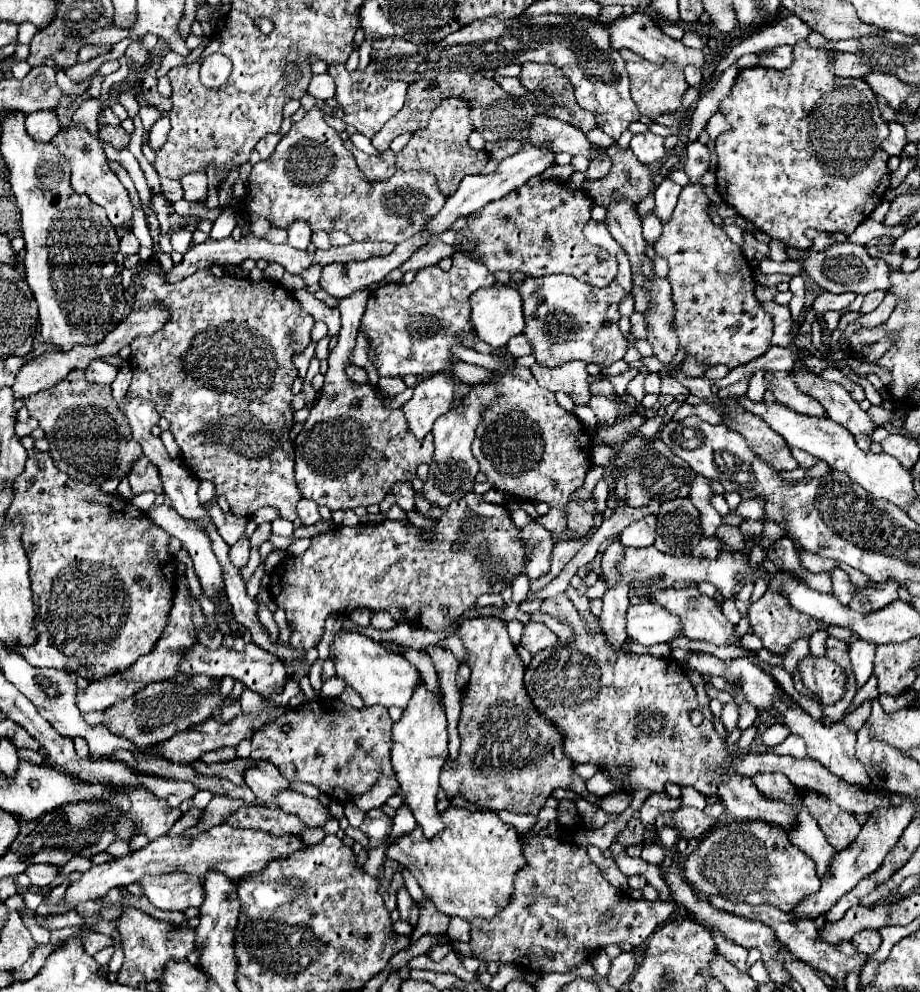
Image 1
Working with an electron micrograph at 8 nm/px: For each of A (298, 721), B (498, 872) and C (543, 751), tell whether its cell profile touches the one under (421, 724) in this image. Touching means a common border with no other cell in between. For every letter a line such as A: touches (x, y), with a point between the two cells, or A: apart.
A: touches (390, 749)
B: touches (436, 833)
C: touches (440, 773)

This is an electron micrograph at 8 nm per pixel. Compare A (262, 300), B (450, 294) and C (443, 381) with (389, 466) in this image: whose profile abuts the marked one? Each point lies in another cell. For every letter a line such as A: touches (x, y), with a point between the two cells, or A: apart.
A: touches (293, 473)
B: touches (364, 311)
C: touches (409, 430)

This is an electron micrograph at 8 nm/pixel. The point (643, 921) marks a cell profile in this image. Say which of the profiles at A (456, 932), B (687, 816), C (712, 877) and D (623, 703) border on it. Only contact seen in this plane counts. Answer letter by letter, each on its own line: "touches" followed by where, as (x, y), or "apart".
A: touches (470, 932)
B: apart
C: apart
D: touches (578, 843)

